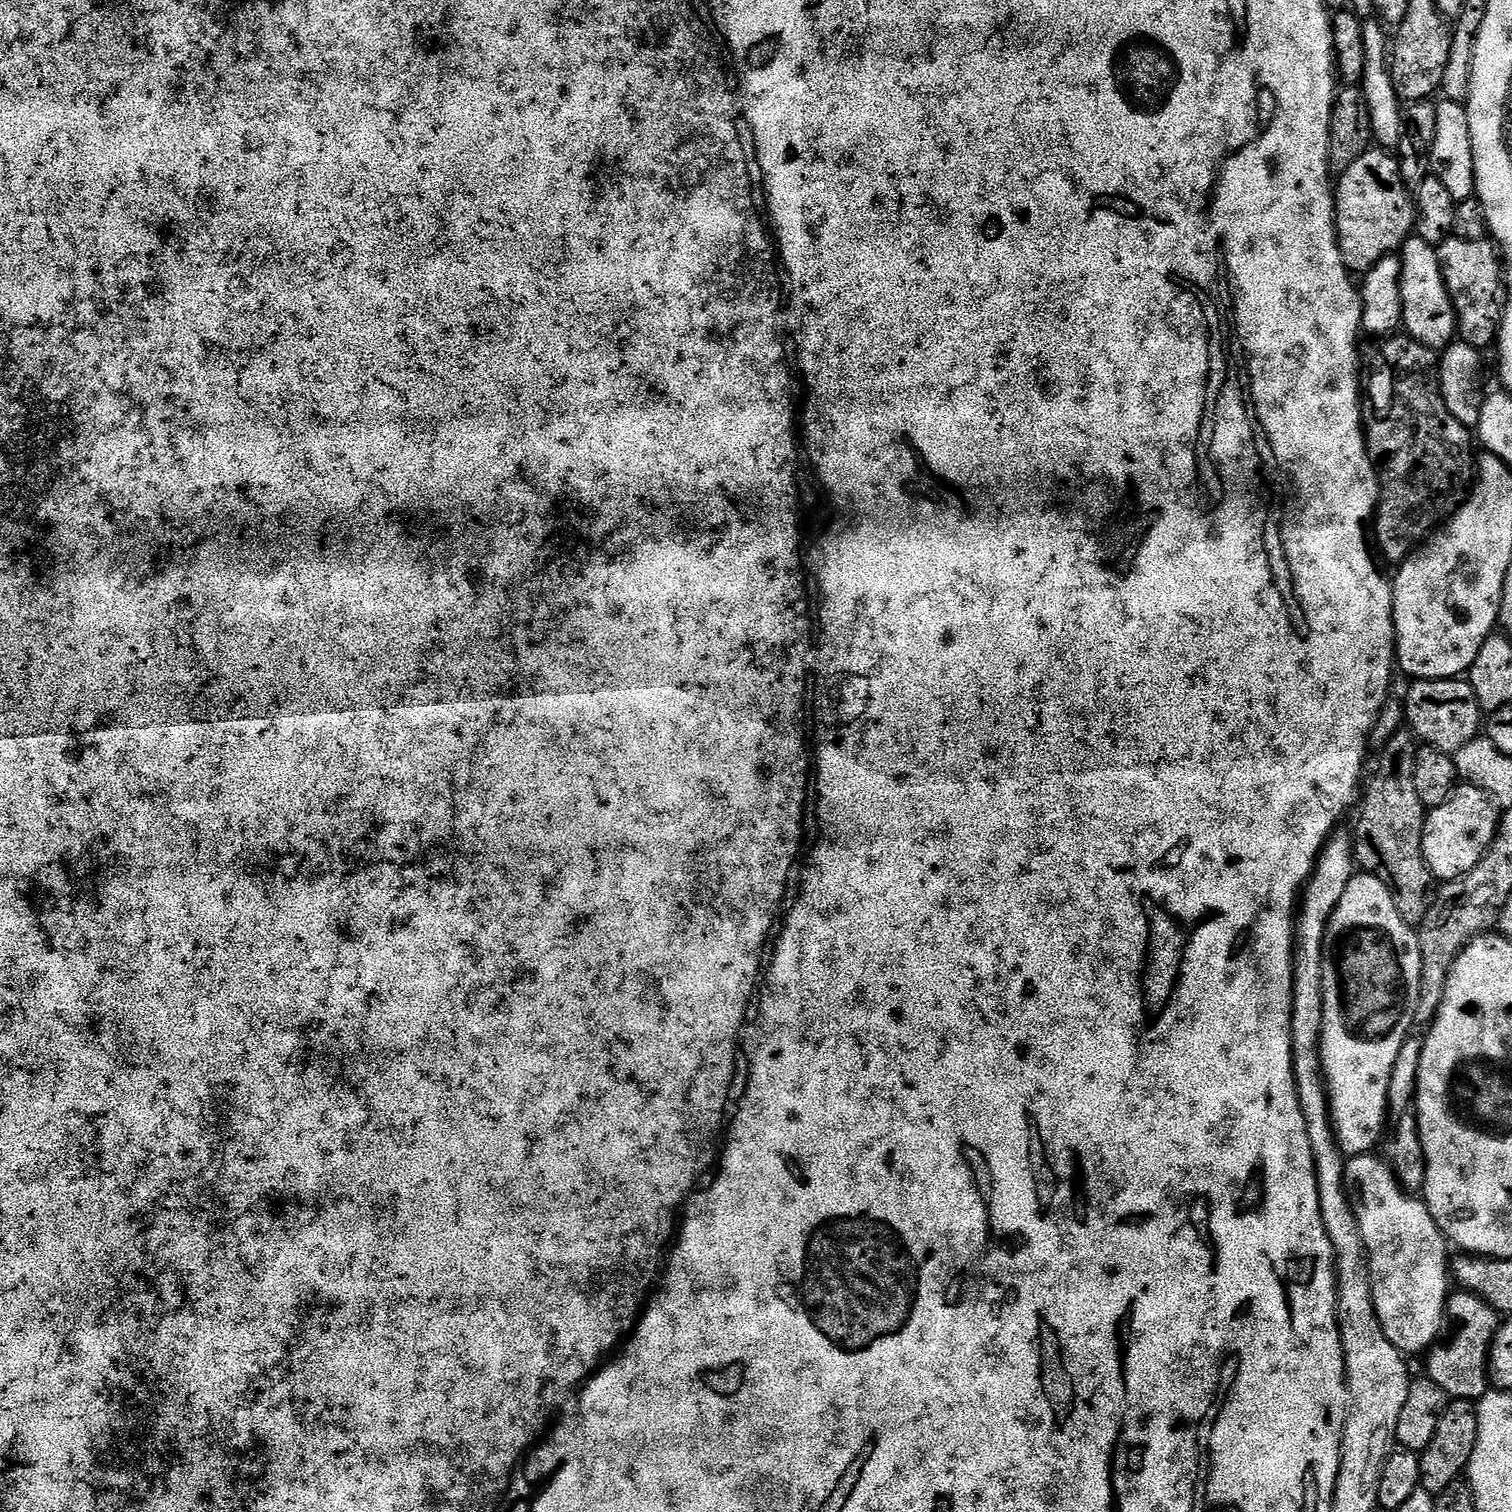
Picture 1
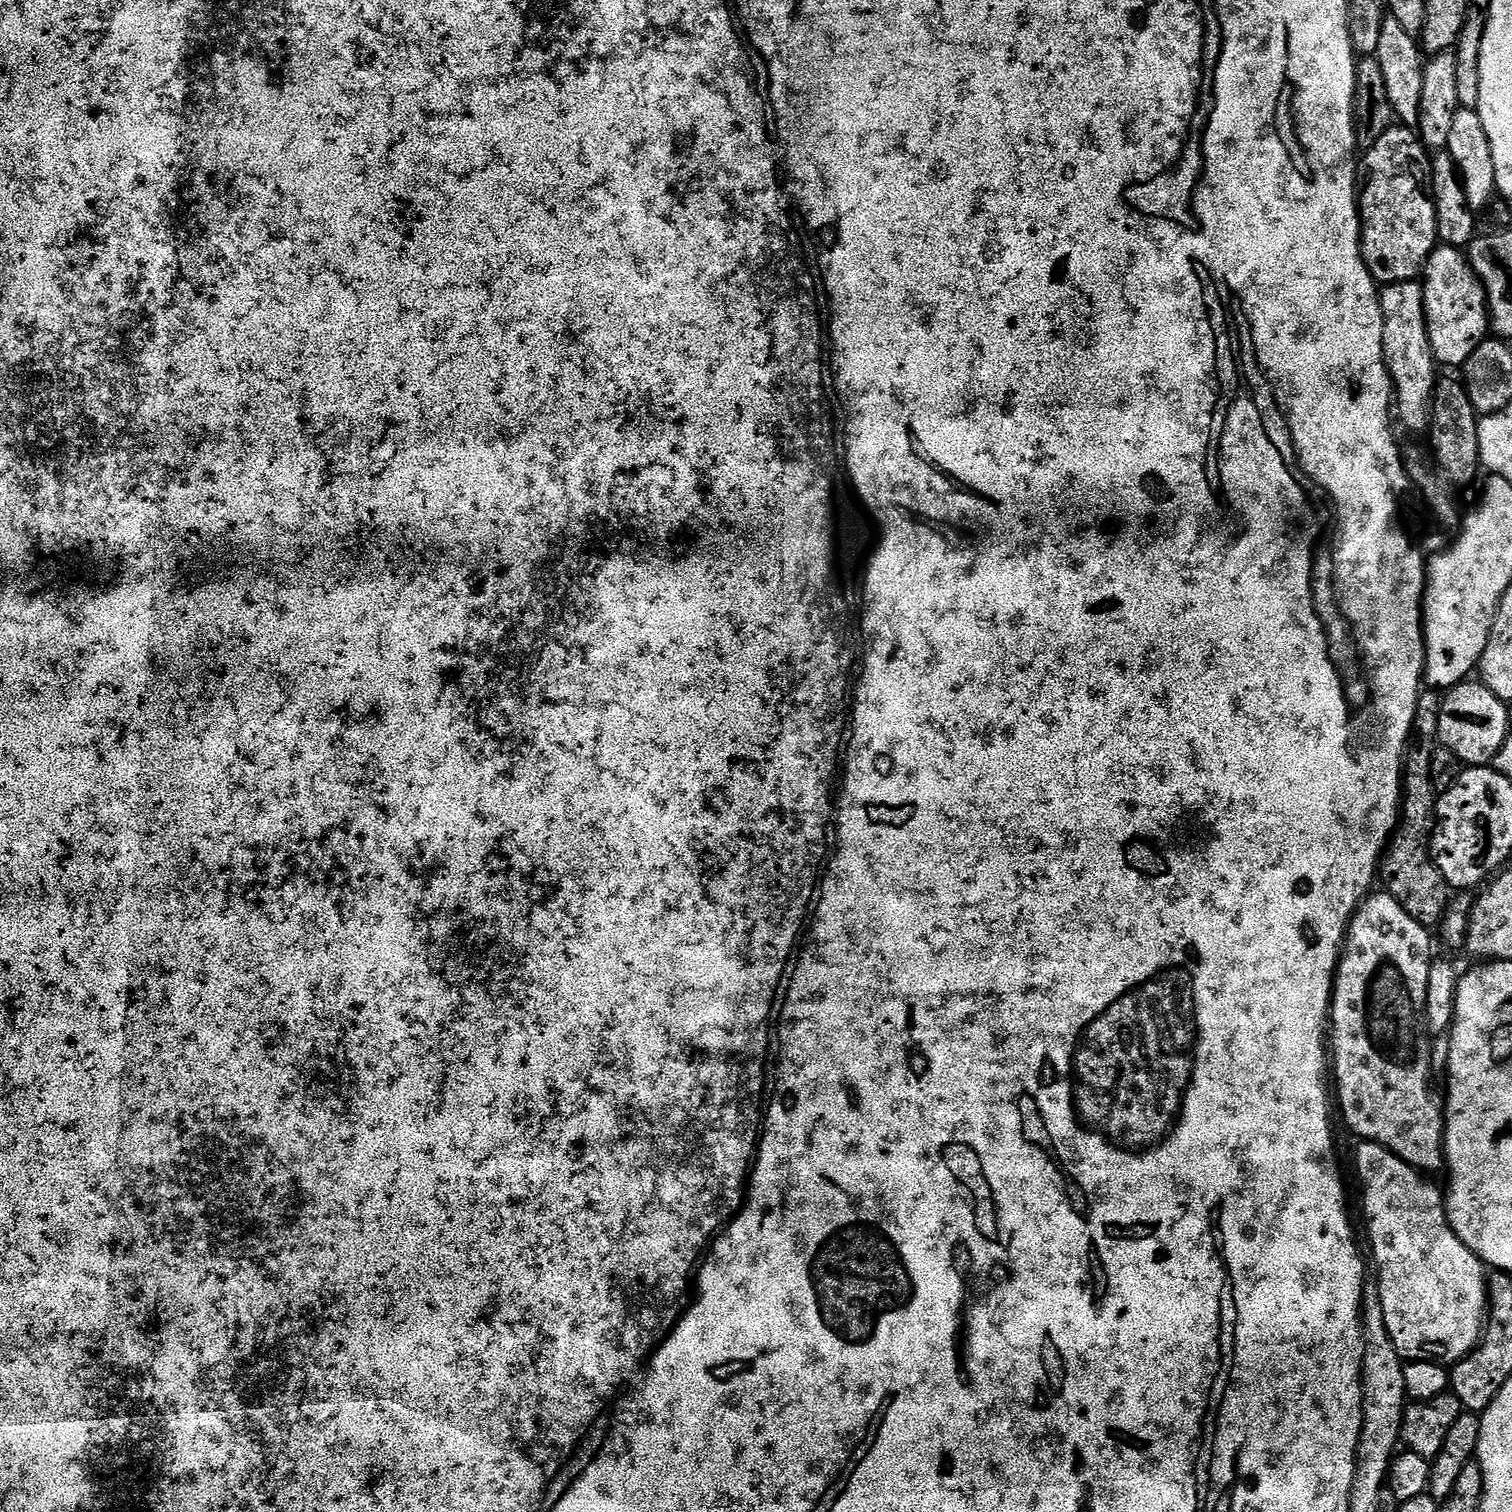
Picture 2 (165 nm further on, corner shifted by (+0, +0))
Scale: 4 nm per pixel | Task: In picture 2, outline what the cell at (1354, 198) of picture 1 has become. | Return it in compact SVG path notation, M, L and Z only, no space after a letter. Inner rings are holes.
M1393 126L1363 153L1358 164L1358 207L1360 209L1360 249L1362 258L1377 285L1415 280L1423 273L1428 255L1437 247L1436 215L1432 201L1432 161L1429 149L1420 143L1411 128Z

